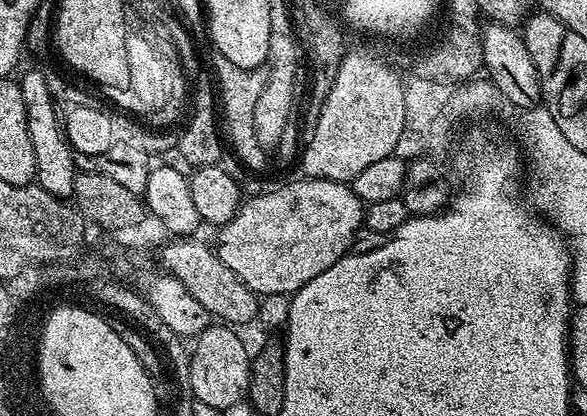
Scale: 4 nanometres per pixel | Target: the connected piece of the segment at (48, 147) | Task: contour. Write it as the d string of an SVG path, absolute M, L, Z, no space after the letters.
M31 69L19 79L19 86L22 101L26 103L27 126L34 149L36 182L55 197L68 198L74 194L77 157L64 131L56 102L51 94L50 82L41 72Z

